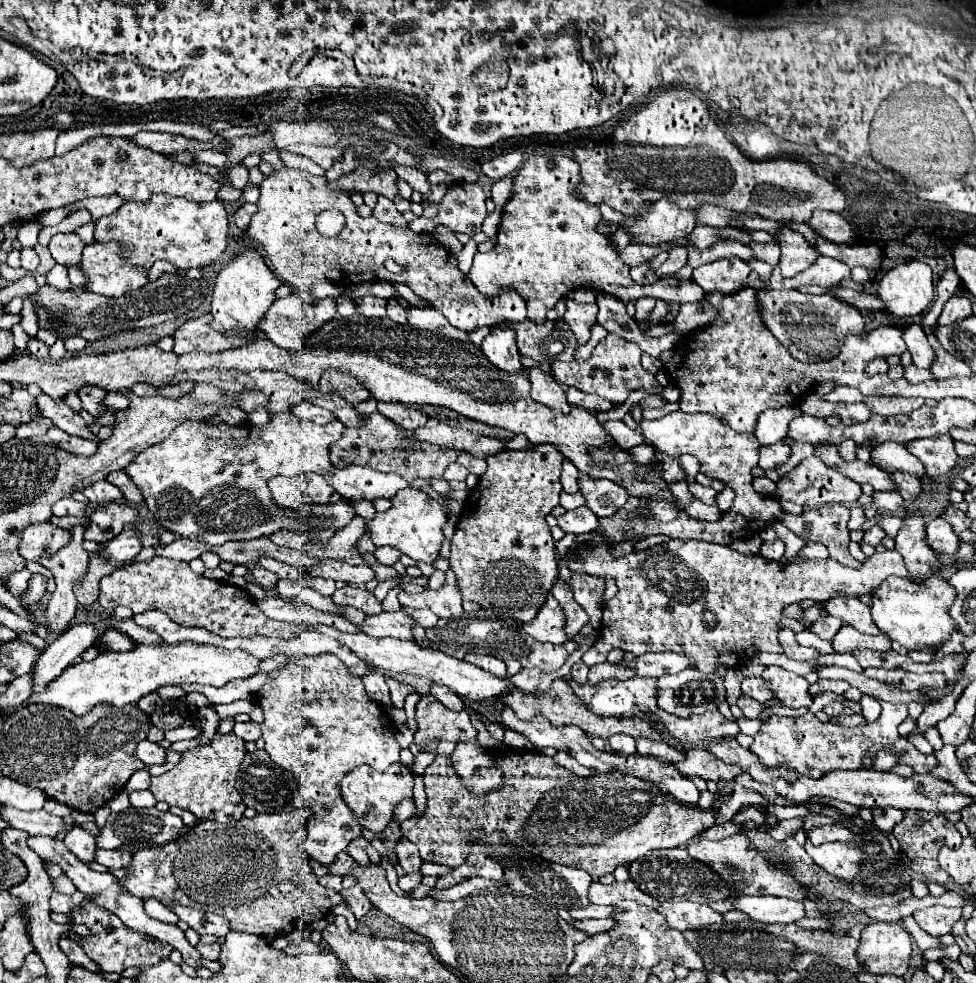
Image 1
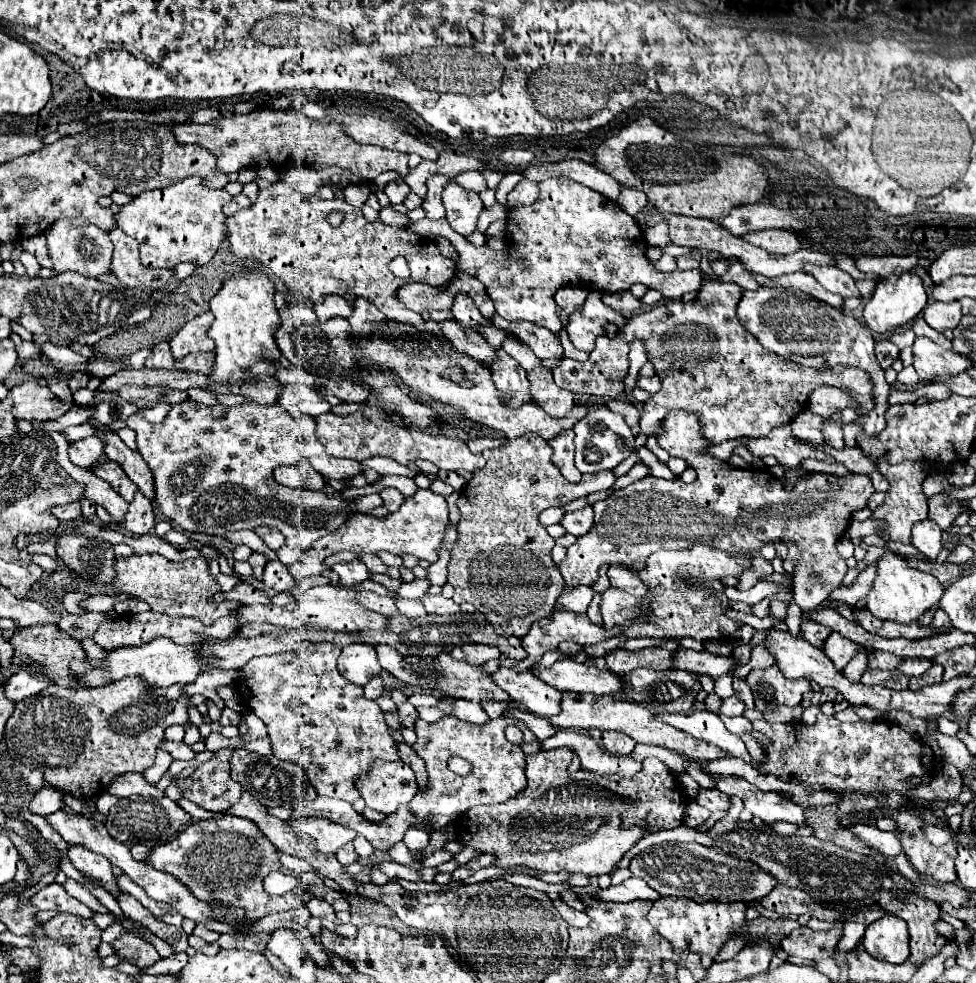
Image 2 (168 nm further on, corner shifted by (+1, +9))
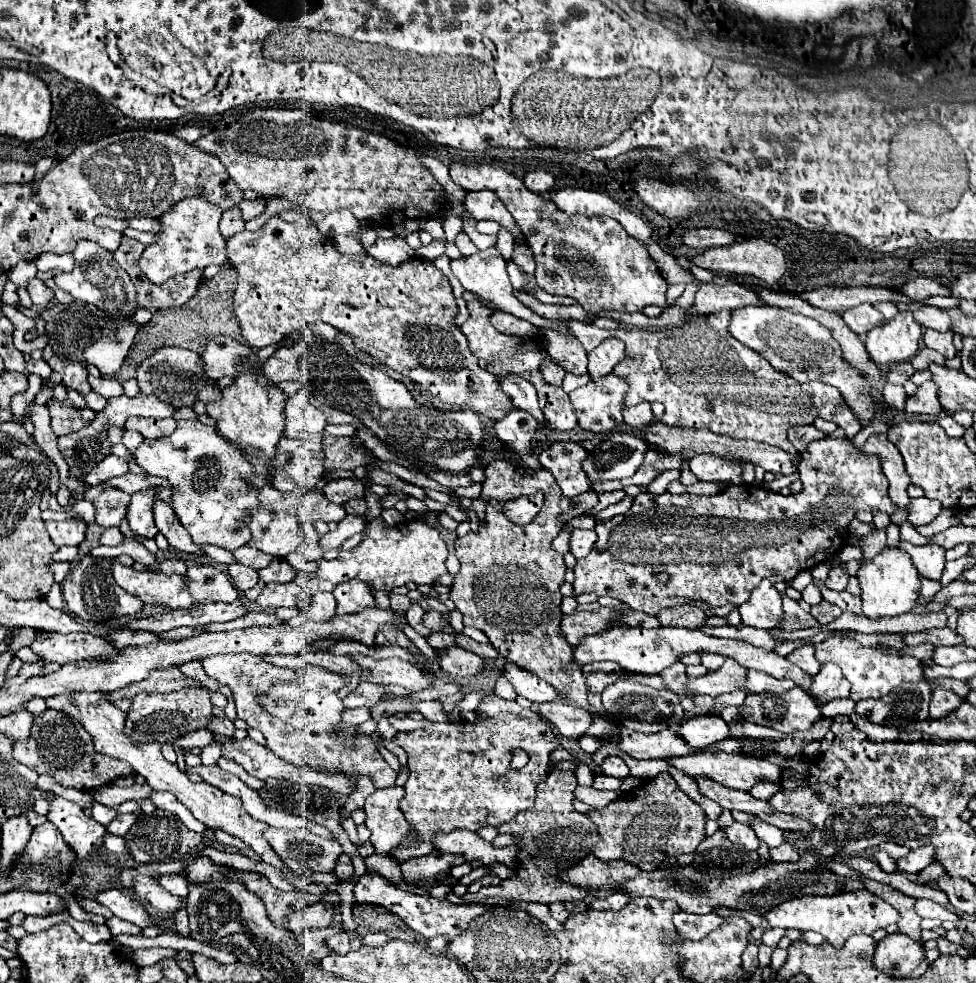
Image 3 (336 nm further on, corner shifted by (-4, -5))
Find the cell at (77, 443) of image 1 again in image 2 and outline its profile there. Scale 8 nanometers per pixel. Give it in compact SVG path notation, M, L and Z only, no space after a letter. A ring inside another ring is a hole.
M85 437L79 441L73 441L69 447L69 459L77 467L89 467L103 455L103 443L99 437Z

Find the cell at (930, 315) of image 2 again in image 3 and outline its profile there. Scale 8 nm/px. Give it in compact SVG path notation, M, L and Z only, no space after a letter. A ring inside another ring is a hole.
M926 329L924 335L922 335L922 341L926 347L938 351L940 355L944 355L944 359L952 359L956 355L956 349L952 345L952 337L954 333L948 331L948 333L938 333L938 331L930 331Z

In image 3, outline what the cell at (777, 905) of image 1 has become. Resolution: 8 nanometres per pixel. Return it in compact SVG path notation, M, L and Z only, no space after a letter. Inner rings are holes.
M860 889L860 891L846 891L832 897L818 897L818 895L804 895L790 901L776 905L772 911L766 913L770 927L780 929L800 929L800 931L816 931L820 933L834 949L842 949L846 939L856 933L874 933L876 929L884 929L892 923L898 923L898 911L882 901L878 895Z

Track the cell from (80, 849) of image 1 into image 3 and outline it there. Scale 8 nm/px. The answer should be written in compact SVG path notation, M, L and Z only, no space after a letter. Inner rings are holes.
M108 889L102 891L100 895L96 895L96 901L102 903L104 907L108 907L116 917L130 921L138 927L150 927L154 925L150 911L144 907L144 903L138 903L136 899L130 899L126 895L122 895L118 889Z

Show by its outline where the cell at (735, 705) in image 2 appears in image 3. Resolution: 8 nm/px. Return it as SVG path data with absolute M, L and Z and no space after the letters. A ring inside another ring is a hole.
M692 717L676 727L676 737L684 739L692 749L700 749L728 739L728 723L720 717Z

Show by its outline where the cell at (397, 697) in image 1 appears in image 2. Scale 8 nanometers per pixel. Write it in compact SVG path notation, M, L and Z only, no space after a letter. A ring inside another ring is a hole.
M379 675L373 677L363 689L365 689L365 695L369 699L377 699L377 697L381 697L381 693L385 693L385 685L383 685L383 679Z

